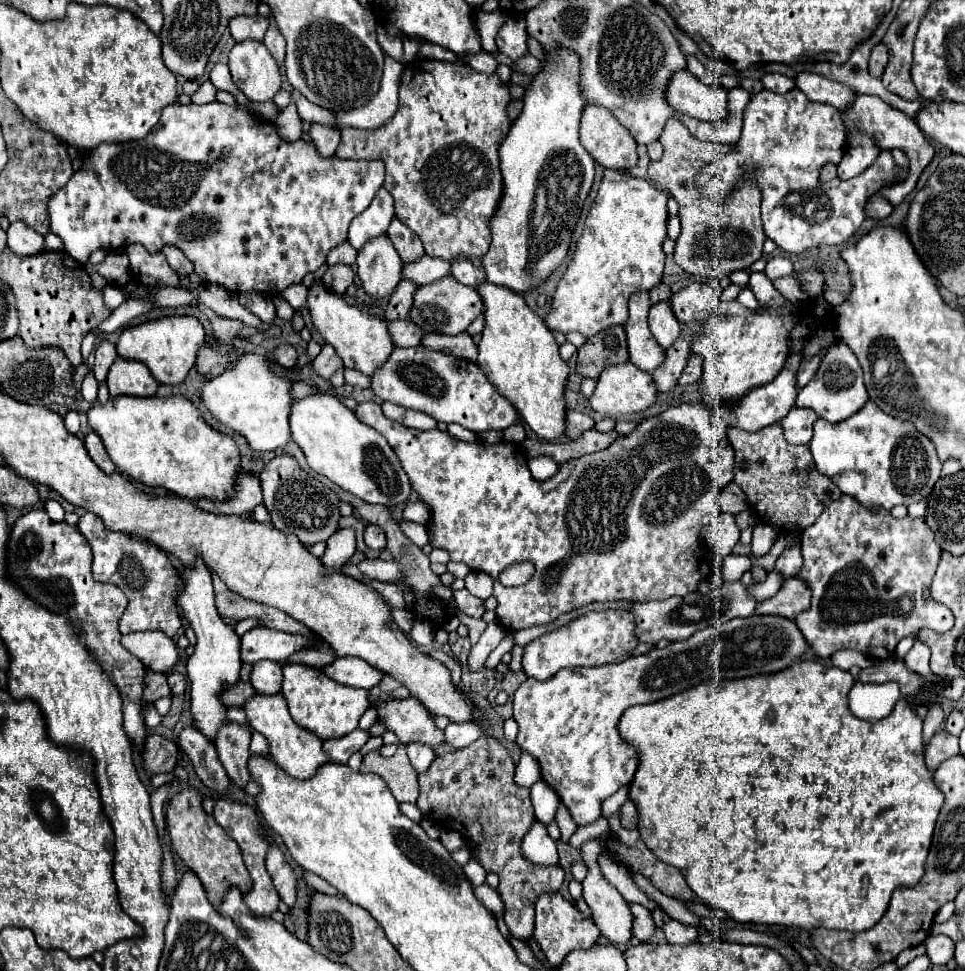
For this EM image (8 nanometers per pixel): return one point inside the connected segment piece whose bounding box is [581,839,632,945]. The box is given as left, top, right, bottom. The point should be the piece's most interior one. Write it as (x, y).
(611, 914)

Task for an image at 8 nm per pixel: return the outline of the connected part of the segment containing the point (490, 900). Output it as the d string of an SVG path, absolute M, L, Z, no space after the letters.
M480 885L480 889L474 889L474 895L476 899L496 917L496 919L502 919L504 917L504 905L502 905L502 899L500 895L490 889L488 885Z

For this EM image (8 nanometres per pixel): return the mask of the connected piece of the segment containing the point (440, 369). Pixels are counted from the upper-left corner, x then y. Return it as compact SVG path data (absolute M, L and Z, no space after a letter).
M394 347L386 363L382 363L370 377L370 387L382 401L422 411L436 421L458 423L476 433L488 429L504 431L520 421L516 407L484 377L484 371L476 363L424 347Z

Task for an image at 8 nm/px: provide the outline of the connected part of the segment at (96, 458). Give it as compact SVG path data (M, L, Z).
M94 431L86 435L84 445L86 445L86 449L88 449L90 459L92 459L102 471L106 471L106 473L114 473L114 471L116 471L116 465L114 465L112 459L108 457L108 453L106 453L106 449L104 449L100 437L98 437Z

